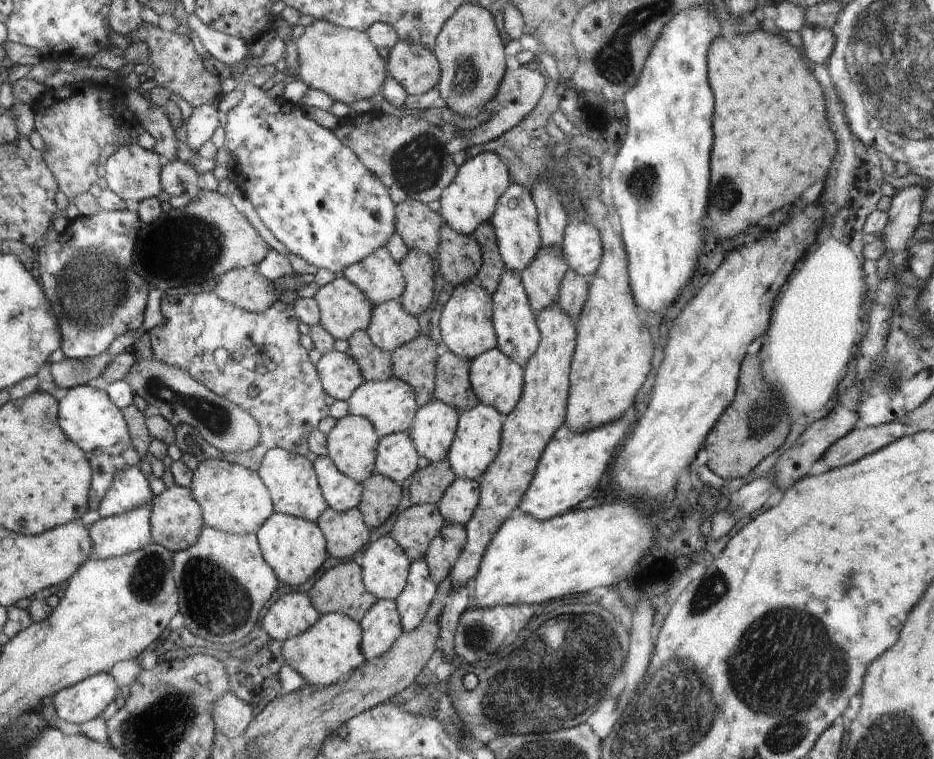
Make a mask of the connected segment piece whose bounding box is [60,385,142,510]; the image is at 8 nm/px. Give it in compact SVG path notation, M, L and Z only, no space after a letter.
M78 385L68 389L64 398L60 400L60 424L64 424L64 432L92 456L92 468L96 468L96 484L92 487L92 508L98 509L108 488L112 488L112 480L116 472L124 468L136 468L142 457L139 450L132 444L130 430L126 418L116 404L112 404L111 397L102 389L89 385Z

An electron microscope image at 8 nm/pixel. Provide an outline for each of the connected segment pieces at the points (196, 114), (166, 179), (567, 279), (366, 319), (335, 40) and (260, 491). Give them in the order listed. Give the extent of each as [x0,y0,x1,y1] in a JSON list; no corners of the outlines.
[[185,105,218,151],[160,159,202,199],[558,267,589,325],[313,275,373,341],[295,19,386,104],[191,459,275,533]]

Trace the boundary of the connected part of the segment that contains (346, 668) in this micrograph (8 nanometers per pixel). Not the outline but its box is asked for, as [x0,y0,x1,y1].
[283,613,364,687]

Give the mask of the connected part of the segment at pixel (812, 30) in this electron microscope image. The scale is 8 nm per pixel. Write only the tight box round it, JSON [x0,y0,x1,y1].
[800,26,836,64]

